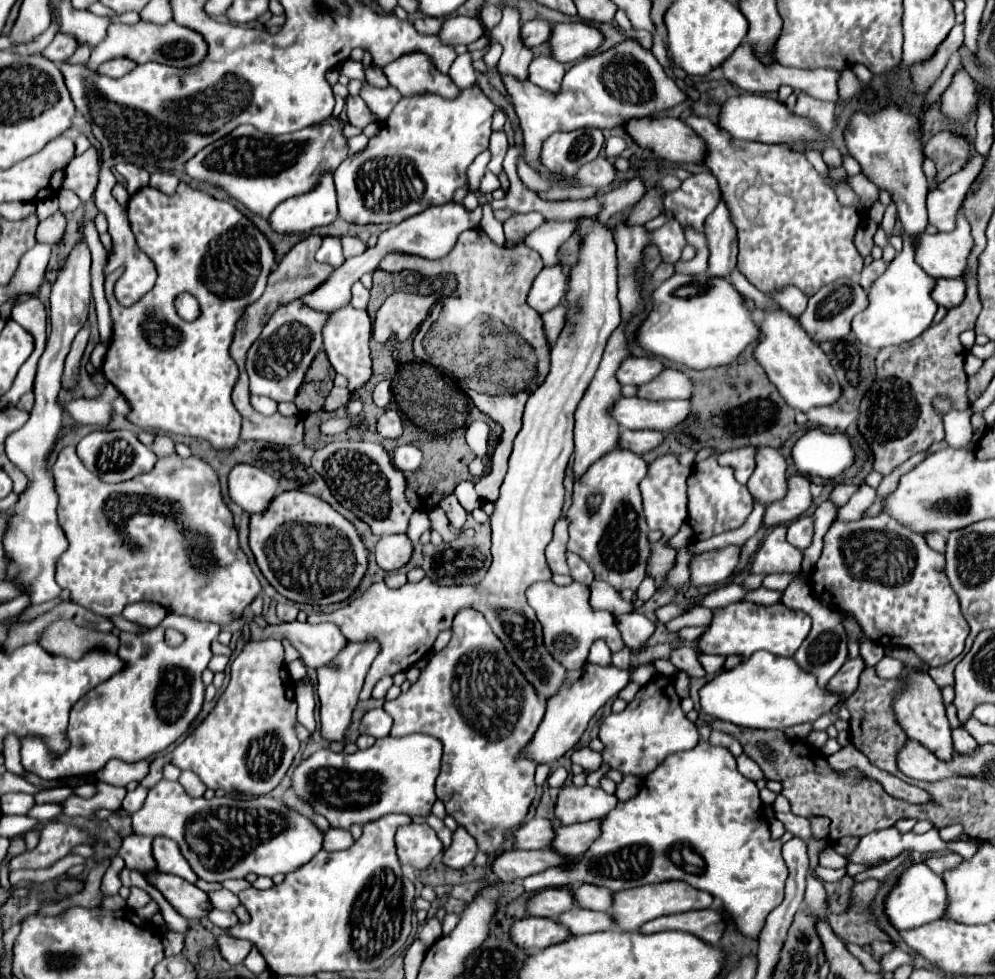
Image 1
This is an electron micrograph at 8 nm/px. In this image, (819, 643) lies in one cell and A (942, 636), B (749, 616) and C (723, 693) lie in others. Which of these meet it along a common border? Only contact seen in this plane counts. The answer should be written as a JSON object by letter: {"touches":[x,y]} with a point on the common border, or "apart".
{"A":{"touches":[823,600]},"B":{"touches":[807,615]},"C":{"touches":[808,671]}}

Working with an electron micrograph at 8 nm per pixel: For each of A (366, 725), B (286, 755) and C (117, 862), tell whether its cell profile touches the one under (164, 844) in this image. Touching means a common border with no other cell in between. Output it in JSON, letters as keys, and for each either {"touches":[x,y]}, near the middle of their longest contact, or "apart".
{"A":"apart","B":"apart","C":"apart"}

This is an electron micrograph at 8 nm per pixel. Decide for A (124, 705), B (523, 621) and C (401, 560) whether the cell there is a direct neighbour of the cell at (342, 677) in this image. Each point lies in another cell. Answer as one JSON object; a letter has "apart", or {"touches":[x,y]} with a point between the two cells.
{"A":"apart","B":{"touches":[371,662]},"C":"apart"}

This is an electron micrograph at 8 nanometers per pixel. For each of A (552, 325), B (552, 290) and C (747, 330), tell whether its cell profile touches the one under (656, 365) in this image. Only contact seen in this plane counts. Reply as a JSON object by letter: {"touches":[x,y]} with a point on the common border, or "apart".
{"A":"apart","B":"apart","C":{"touches":[659,356]}}

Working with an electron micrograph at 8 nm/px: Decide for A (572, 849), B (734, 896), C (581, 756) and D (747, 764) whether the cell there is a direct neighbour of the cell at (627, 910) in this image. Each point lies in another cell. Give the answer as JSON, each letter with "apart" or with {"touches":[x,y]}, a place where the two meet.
{"A":"apart","B":{"touches":[669,880]},"C":"apart","D":"apart"}

